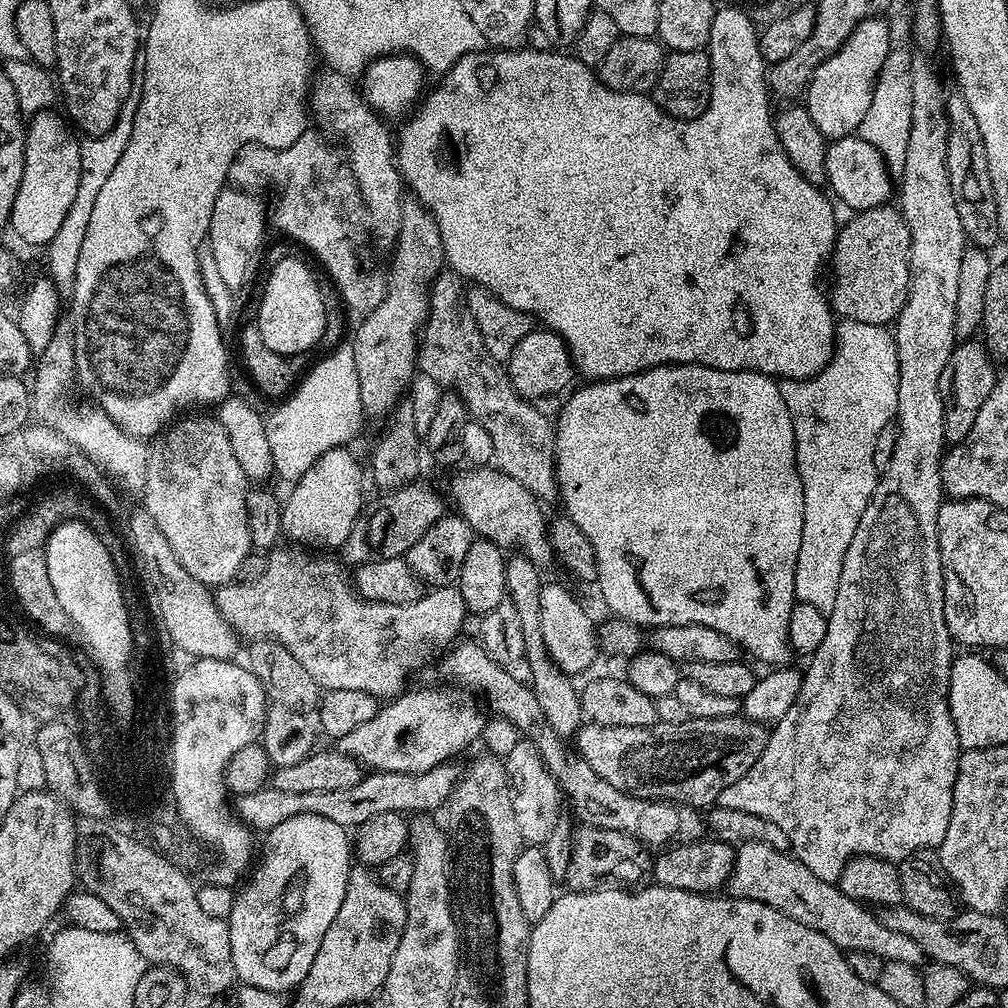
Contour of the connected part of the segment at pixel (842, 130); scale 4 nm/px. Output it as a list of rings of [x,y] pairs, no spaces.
[[[884,18],[864,20],[850,34],[850,38],[810,78],[806,91],[802,96],[803,107],[808,109],[810,118],[814,118],[814,126],[824,135],[825,141],[841,140],[847,136],[855,136],[859,126],[869,110],[874,98],[876,79],[879,78],[883,63],[892,51],[894,44],[892,32]]]

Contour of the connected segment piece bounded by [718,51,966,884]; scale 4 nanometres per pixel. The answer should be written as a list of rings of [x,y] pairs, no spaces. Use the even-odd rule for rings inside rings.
[[[917,51],[913,55],[913,78],[911,79],[910,140],[907,143],[905,168],[898,175],[898,200],[900,196],[898,207],[900,213],[906,218],[906,226],[910,228],[910,282],[906,302],[894,321],[894,339],[898,354],[898,406],[894,421],[896,425],[894,454],[890,454],[890,466],[886,466],[886,470],[879,473],[874,494],[866,510],[862,510],[862,522],[858,522],[858,530],[854,530],[854,539],[850,542],[846,562],[842,562],[838,598],[834,598],[832,611],[827,613],[826,638],[822,638],[822,646],[818,646],[818,650],[813,652],[807,661],[808,673],[806,671],[803,673],[798,698],[790,706],[790,710],[786,710],[784,717],[777,720],[769,731],[768,741],[758,762],[754,762],[754,766],[750,766],[750,770],[746,770],[746,774],[742,774],[738,782],[726,786],[726,790],[722,790],[718,801],[730,810],[746,810],[746,814],[758,814],[758,818],[766,818],[766,822],[774,822],[774,826],[781,828],[786,838],[790,838],[791,855],[800,860],[802,866],[810,870],[810,874],[818,874],[818,878],[822,878],[828,884],[836,884],[839,881],[846,862],[854,856],[877,856],[883,860],[899,862],[916,852],[921,852],[924,848],[939,849],[942,838],[946,838],[946,826],[950,826],[954,782],[958,774],[958,762],[962,751],[958,730],[954,726],[954,718],[950,714],[948,705],[954,641],[944,617],[944,575],[938,546],[938,510],[946,499],[944,487],[940,481],[940,461],[943,460],[946,451],[944,400],[940,397],[940,379],[942,370],[946,370],[946,362],[958,343],[956,335],[958,262],[966,247],[962,218],[958,218],[958,206],[954,206],[954,190],[950,190],[950,174],[946,170],[947,105],[946,91],[944,92],[944,84],[936,73],[935,62],[926,53]]]

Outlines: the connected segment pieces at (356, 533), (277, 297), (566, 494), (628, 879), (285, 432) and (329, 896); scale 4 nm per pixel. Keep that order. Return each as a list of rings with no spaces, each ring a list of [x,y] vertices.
[[[421,482],[407,484],[405,488],[399,488],[393,492],[385,492],[379,498],[376,509],[371,512],[368,506],[360,509],[360,514],[353,523],[349,537],[346,538],[342,554],[352,563],[359,566],[370,562],[372,559],[385,560],[395,556],[407,557],[410,546],[434,526],[446,514],[446,500],[432,488],[427,488]]]
[[[292,256],[273,266],[260,296],[260,309],[256,312],[254,324],[255,331],[270,350],[283,356],[299,356],[311,353],[311,348],[323,341],[326,314],[317,281],[317,274]]]
[[[659,364],[656,368],[647,368],[644,372],[635,372],[632,376],[618,376],[614,380],[598,380],[585,383],[585,388],[580,388],[564,404],[560,417],[555,417],[554,431],[556,433],[556,487],[558,489],[559,503],[564,503],[563,511],[590,538],[590,546],[594,550],[596,559],[596,580],[600,584],[600,596],[604,604],[609,608],[611,615],[618,620],[628,620],[632,624],[638,624],[645,629],[665,628],[666,626],[711,626],[713,630],[719,630],[726,634],[736,644],[739,644],[745,653],[753,656],[753,661],[761,660],[764,666],[784,666],[793,659],[792,647],[788,645],[788,627],[790,626],[790,610],[796,600],[794,590],[794,574],[798,562],[798,550],[802,546],[802,526],[804,525],[804,495],[800,485],[800,475],[796,469],[796,439],[794,438],[794,426],[792,418],[786,410],[786,402],[780,393],[780,384],[771,376],[764,376],[760,372],[735,372],[734,370],[718,370],[707,368],[701,364]]]
[[[580,826],[575,829],[572,838],[570,864],[564,880],[574,892],[594,892],[597,888],[609,886],[636,886],[643,876],[651,873],[653,857],[647,854],[645,845],[625,832]]]
[[[348,342],[339,343],[331,352],[332,354],[324,357],[316,366],[315,364],[303,375],[303,378],[297,383],[291,394],[284,400],[270,416],[267,417],[265,424],[267,426],[267,441],[270,442],[271,458],[273,464],[273,471],[275,475],[288,481],[288,484],[293,484],[298,481],[302,475],[306,474],[308,468],[322,456],[322,454],[328,452],[334,448],[345,447],[350,444],[350,440],[359,432],[359,425],[364,422],[363,408],[360,400],[360,383],[359,376],[357,374],[357,367],[354,366],[354,358],[352,354],[352,345]]]
[[[318,814],[286,818],[286,822],[278,822],[278,826],[270,829],[263,840],[264,861],[251,869],[248,885],[246,880],[239,889],[234,910],[226,921],[230,930],[230,950],[236,980],[241,985],[288,994],[299,988],[306,974],[310,974],[318,946],[322,946],[322,937],[330,922],[334,922],[334,914],[338,914],[342,898],[346,898],[346,882],[354,867],[354,848],[345,828]]]

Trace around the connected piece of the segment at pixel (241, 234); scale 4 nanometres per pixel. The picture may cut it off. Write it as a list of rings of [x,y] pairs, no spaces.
[[[235,186],[225,187],[214,202],[214,214],[210,214],[210,226],[206,240],[213,250],[218,272],[222,274],[222,280],[231,290],[236,290],[239,284],[246,283],[260,268],[260,251],[264,248],[264,224],[266,228],[266,204],[264,208],[263,202],[256,196],[259,195]]]

